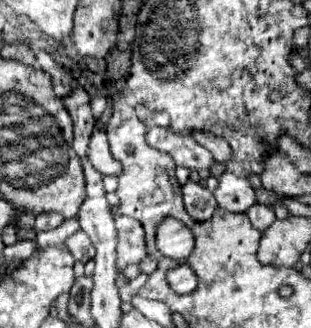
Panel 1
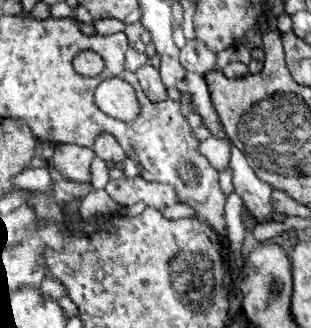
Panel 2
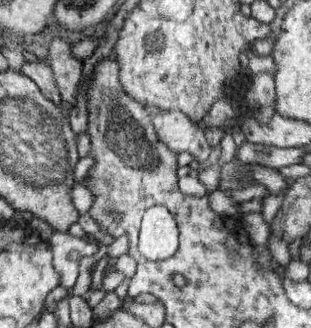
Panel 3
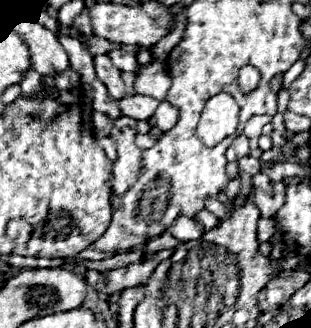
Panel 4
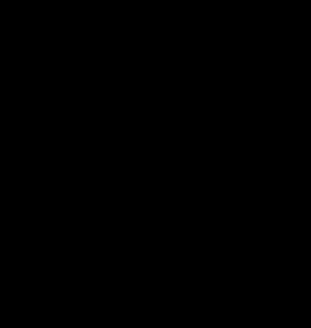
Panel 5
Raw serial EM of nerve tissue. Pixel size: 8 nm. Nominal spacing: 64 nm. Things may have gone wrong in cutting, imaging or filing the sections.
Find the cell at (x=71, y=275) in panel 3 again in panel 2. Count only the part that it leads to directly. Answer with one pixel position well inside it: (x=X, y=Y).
(x=195, y=56)

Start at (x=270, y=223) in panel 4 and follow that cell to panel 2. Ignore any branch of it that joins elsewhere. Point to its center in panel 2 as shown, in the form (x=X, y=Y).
(x=235, y=69)

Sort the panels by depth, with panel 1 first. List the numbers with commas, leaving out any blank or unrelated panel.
1, 2, 4, 3

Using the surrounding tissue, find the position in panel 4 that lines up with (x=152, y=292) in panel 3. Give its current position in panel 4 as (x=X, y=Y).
(x=268, y=92)

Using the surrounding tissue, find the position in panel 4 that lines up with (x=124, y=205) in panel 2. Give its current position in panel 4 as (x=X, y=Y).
(x=112, y=135)

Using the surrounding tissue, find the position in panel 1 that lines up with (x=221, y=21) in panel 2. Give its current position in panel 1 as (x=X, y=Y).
(x=42, y=273)

